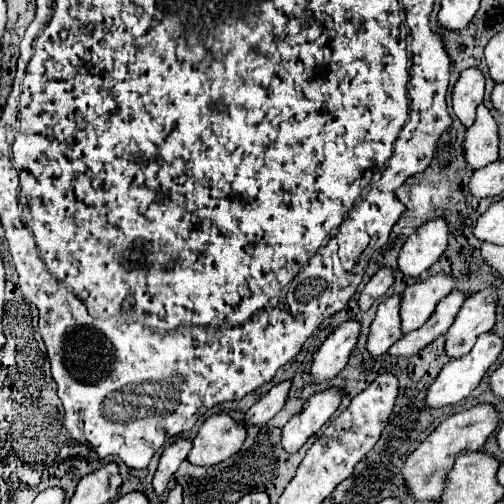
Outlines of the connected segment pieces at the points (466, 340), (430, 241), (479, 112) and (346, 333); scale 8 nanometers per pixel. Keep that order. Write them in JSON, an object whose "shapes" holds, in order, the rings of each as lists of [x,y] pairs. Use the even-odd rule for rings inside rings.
{"shapes":[[[[484,289],[464,301],[460,313],[446,333],[446,355],[458,359],[472,351],[476,339],[494,327],[496,319],[496,293]]],[[[436,217],[418,227],[398,255],[398,269],[404,277],[418,277],[428,271],[448,245],[448,223]]],[[[484,105],[476,109],[476,121],[464,135],[466,163],[476,171],[498,161],[498,125]]],[[[350,319],[342,323],[314,353],[312,367],[310,367],[310,377],[312,383],[324,383],[332,377],[336,377],[344,365],[348,363],[348,357],[352,349],[356,347],[360,335],[360,323]]]]}

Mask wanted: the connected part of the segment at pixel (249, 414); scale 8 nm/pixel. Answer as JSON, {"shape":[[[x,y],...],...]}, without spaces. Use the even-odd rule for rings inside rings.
{"shape":[[[284,381],[284,383],[276,385],[276,387],[272,387],[260,401],[256,401],[244,413],[242,423],[248,427],[248,425],[260,425],[260,423],[270,421],[284,407],[286,397],[288,397],[288,389],[290,389],[290,381]]]}

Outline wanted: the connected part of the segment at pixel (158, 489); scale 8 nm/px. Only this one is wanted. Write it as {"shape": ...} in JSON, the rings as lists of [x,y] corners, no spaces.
{"shape":[[[178,439],[178,441],[174,441],[174,443],[164,447],[164,451],[160,455],[158,469],[156,469],[154,479],[152,479],[152,487],[154,487],[156,495],[164,493],[164,489],[168,485],[168,479],[174,475],[178,465],[186,459],[190,449],[192,449],[192,441],[190,439]]]}

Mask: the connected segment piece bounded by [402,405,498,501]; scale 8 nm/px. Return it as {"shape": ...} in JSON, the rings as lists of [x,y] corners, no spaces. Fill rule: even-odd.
{"shape":[[[476,405],[472,409],[466,409],[462,413],[456,413],[442,421],[422,443],[416,451],[410,453],[408,461],[402,467],[404,475],[404,487],[410,497],[416,501],[436,501],[442,495],[446,473],[452,469],[454,459],[460,453],[472,453],[478,451],[486,437],[496,429],[498,425],[498,411],[492,405]]]}

